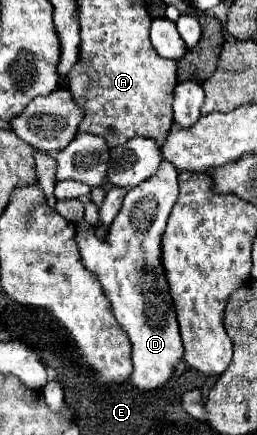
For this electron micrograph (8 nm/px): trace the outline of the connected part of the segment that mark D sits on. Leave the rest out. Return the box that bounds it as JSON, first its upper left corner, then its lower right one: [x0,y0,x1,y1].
[77,162,183,390]

